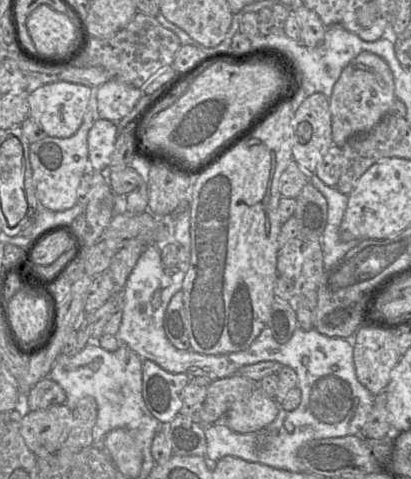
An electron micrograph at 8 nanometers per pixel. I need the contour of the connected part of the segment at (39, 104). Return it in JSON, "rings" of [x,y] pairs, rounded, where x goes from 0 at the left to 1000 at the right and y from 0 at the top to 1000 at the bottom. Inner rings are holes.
{"rings":[[[158,169],[80,177],[68,200],[71,242],[95,259],[114,284],[168,288],[200,259],[221,196],[219,182]]]}

